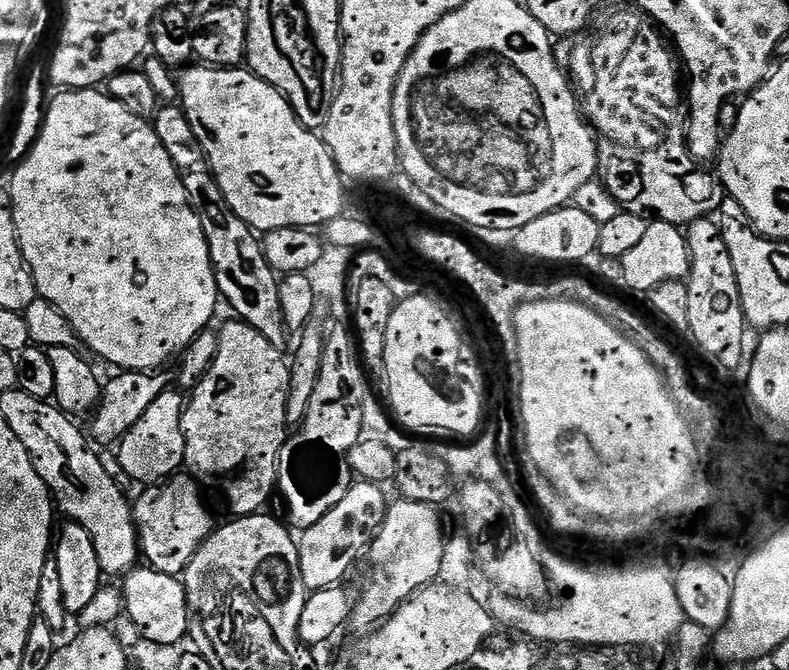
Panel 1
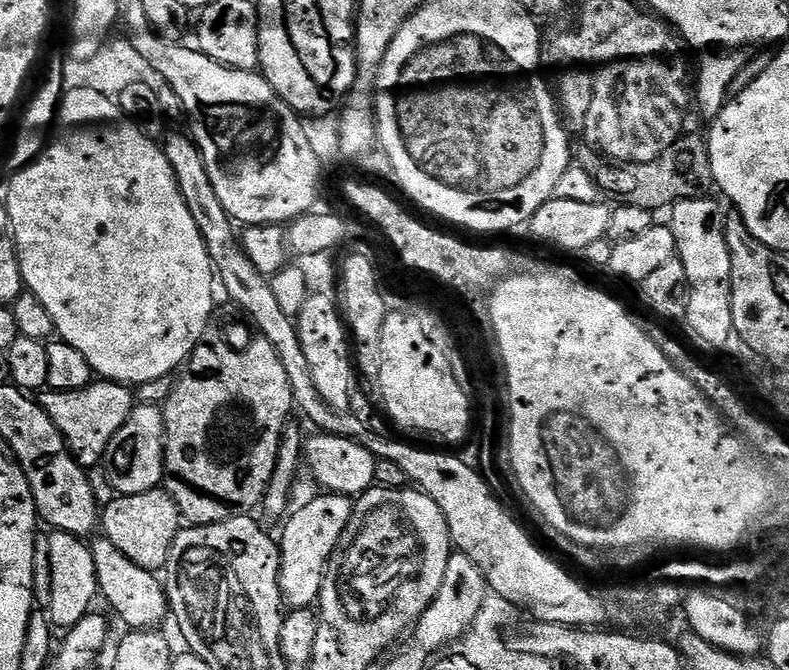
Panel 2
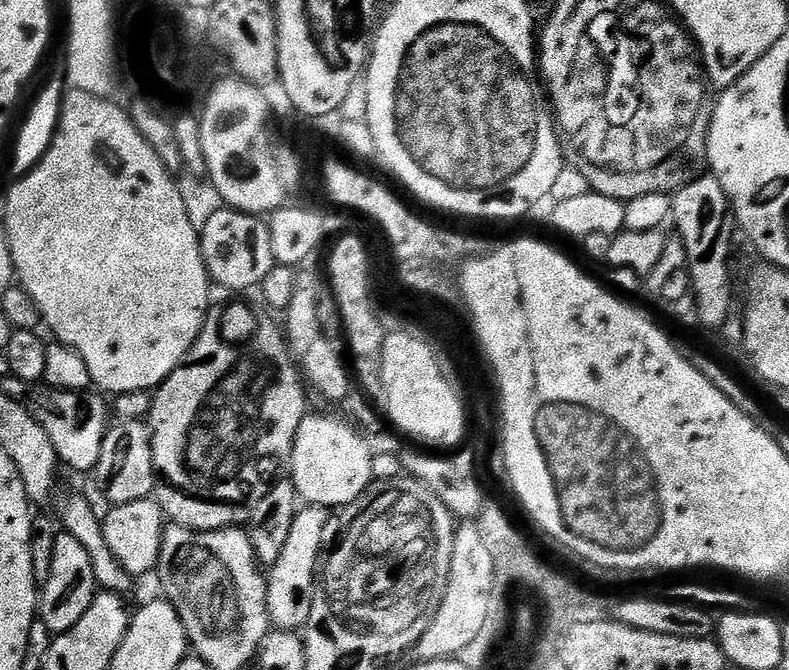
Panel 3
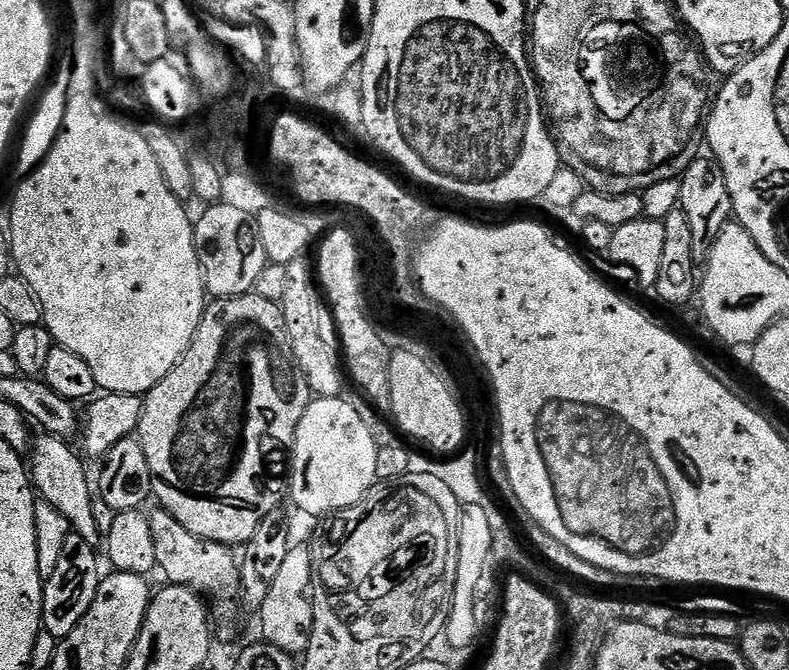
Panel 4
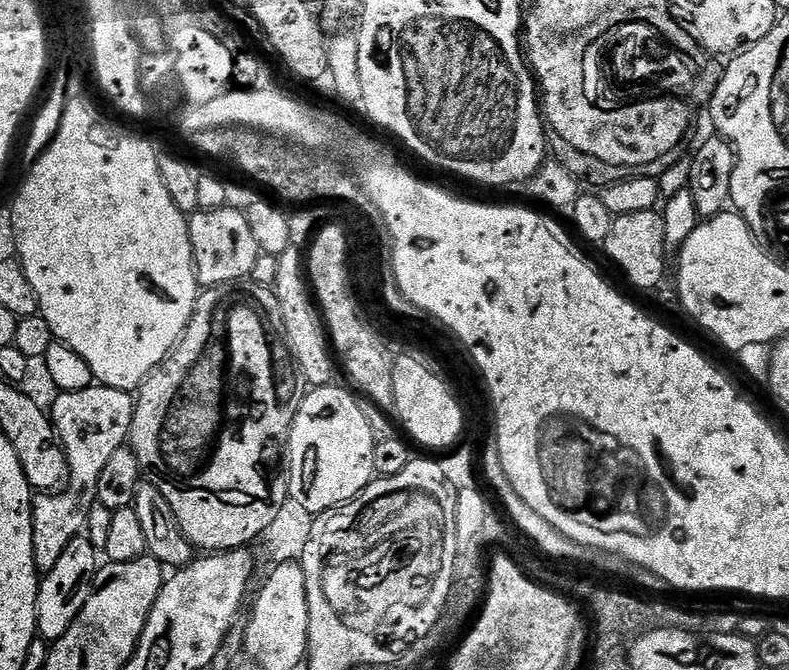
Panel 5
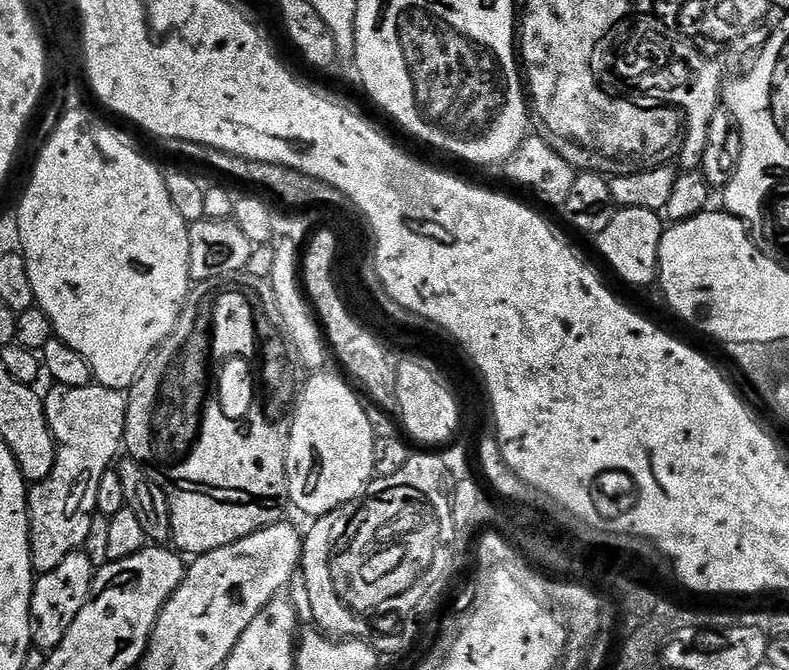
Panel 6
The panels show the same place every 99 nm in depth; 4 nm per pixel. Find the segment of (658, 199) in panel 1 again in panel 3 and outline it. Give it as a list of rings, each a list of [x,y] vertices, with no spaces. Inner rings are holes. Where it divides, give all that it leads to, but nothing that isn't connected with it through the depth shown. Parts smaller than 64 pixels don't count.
[[[705,98],[702,106],[698,106],[698,115],[694,117],[694,126],[690,126],[690,134],[686,134],[686,142],[682,142],[678,146],[678,150],[674,154],[670,154],[670,158],[666,158],[666,162],[654,166],[654,170],[615,172],[609,168],[592,164],[585,159],[581,159],[578,166],[582,170],[586,182],[590,182],[592,191],[598,194],[606,194],[606,198],[627,202],[651,192],[674,194],[679,188],[690,186],[690,182],[694,182],[699,176],[703,176],[709,171],[708,135],[710,134],[710,122],[715,109],[716,100]]]

